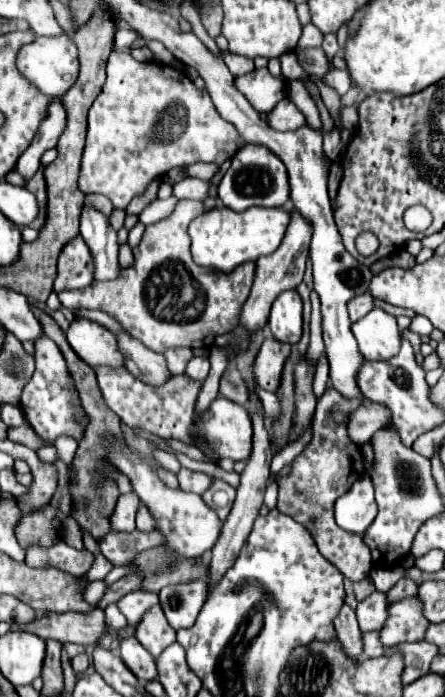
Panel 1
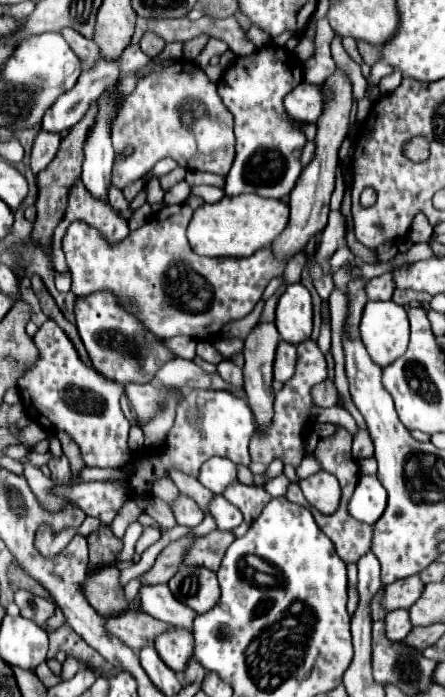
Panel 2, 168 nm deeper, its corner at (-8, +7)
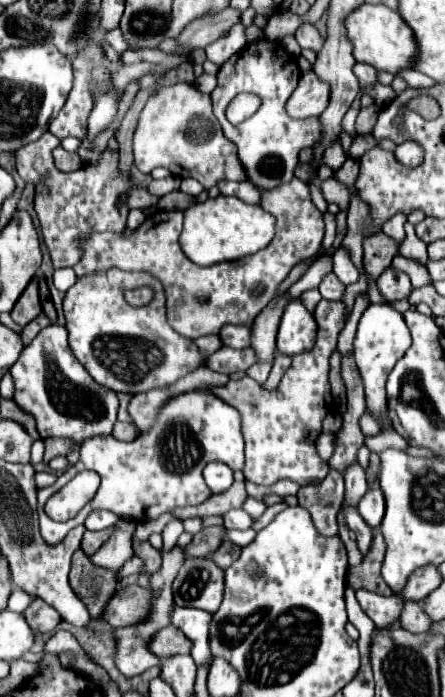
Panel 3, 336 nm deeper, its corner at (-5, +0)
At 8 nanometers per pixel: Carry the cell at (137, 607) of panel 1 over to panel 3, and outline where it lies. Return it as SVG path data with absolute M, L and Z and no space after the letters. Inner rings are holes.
M175 606L171 622L193 640L193 650L191 656L195 664L203 664L209 660L209 624L211 624L211 614L199 608L179 608Z

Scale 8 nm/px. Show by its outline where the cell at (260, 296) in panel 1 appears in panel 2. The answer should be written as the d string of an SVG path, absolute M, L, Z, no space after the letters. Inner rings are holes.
M336 69L334 75L324 85L328 89L336 89L336 97L332 97L332 101L326 105L324 113L316 121L316 125L318 125L316 157L302 171L300 181L296 183L296 189L292 189L292 193L290 193L290 221L288 221L288 227L272 243L274 257L278 261L284 261L284 263L288 263L298 253L304 253L308 241L316 233L320 233L328 223L328 213L330 213L328 205L330 205L330 195L334 191L334 171L336 171L336 165L338 165L338 147L340 147L340 143L344 141L344 137L348 133L348 115L350 115L350 107L352 107L352 85L340 69Z

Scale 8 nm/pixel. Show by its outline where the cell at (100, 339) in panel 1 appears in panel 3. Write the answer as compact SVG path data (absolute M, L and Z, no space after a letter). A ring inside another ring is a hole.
M109 268L105 272L81 276L67 290L63 310L71 352L97 384L113 392L139 394L153 388L165 388L175 384L185 374L207 366L195 342L179 336L167 324L163 286L149 272ZM139 286L151 286L155 290L155 298L147 306L133 308L125 302L123 292Z

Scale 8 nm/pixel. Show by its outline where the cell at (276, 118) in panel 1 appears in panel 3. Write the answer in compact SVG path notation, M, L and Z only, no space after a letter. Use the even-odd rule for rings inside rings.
M313 70L303 72L299 86L291 94L287 102L289 116L295 118L309 118L309 116L321 116L321 112L329 104L329 84L323 82Z

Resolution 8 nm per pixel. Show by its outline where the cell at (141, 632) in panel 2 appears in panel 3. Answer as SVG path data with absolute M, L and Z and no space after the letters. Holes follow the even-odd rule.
M167 626L161 632L157 632L157 636L151 640L151 652L157 654L161 660L175 656L175 654L189 654L193 648L193 642L189 642L189 638L179 632L179 628Z

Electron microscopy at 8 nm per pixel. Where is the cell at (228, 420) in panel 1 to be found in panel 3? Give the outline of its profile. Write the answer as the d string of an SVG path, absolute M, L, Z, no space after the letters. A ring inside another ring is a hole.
M207 390L177 394L163 404L153 426L141 432L135 440L119 442L111 436L93 436L81 442L79 462L69 466L53 486L41 488L37 494L41 536L49 544L57 544L67 536L69 530L83 524L93 510L111 510L119 518L143 522L155 520L175 508L197 506L205 502L205 480L201 472L209 462L223 462L235 470L243 468L241 416L233 406ZM81 470L95 470L101 476L101 486L95 498L73 520L51 520L43 510L45 502Z

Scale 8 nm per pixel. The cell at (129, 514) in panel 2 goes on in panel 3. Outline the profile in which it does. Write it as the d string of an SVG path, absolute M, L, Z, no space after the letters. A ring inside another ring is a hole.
M119 520L117 532L111 536L109 542L105 542L93 556L91 562L95 566L101 568L109 568L111 572L119 572L123 568L123 564L133 556L133 548L131 548L131 536L135 532L135 524L133 520Z

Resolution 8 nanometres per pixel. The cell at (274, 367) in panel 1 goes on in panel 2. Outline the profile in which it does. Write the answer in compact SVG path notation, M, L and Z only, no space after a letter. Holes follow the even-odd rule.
M280 341L276 349L276 359L274 359L274 379L282 383L290 381L296 371L296 361L298 361L296 345Z

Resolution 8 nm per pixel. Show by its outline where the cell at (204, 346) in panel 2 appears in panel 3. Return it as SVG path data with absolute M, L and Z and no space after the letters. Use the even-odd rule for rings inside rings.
M219 348L215 354L207 358L207 366L221 374L233 374L233 372L245 372L251 364L255 364L259 358L253 348L233 350L233 348Z

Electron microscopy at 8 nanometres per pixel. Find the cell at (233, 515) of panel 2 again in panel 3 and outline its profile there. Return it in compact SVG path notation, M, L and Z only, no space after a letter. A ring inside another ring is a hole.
M241 508L229 510L227 514L223 514L223 518L225 518L225 528L229 528L229 530L247 530L253 524L251 516Z

